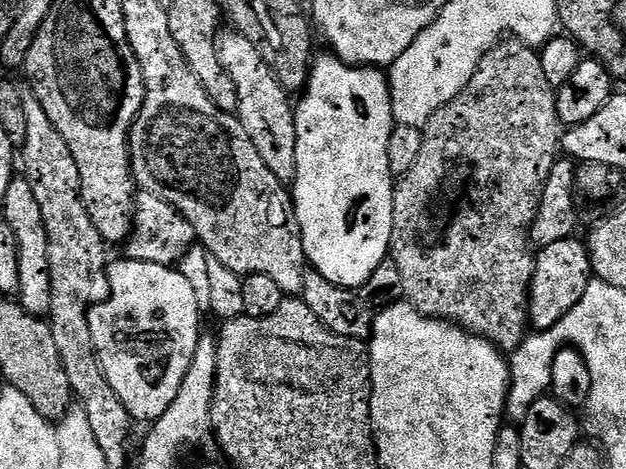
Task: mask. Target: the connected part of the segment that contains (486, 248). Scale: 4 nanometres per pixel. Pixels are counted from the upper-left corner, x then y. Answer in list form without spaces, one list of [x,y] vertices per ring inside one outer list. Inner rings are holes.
[[[506,37],[488,50],[477,66],[471,80],[463,88],[455,100],[451,100],[435,116],[431,116],[423,127],[423,152],[419,152],[419,160],[415,160],[415,168],[411,172],[400,175],[393,192],[393,235],[389,241],[391,256],[395,264],[399,264],[399,276],[403,276],[405,298],[412,302],[421,314],[429,318],[444,318],[447,322],[455,322],[463,329],[487,339],[502,352],[517,350],[526,335],[530,333],[529,289],[533,280],[533,264],[535,261],[535,243],[531,237],[533,225],[543,200],[543,190],[547,188],[547,178],[551,176],[551,168],[556,164],[561,150],[563,127],[557,111],[557,90],[543,73],[540,53],[528,46],[520,38]]]

